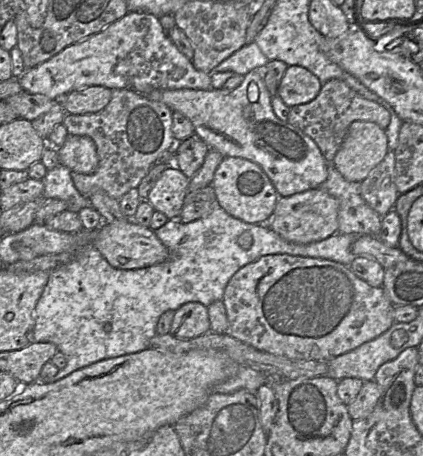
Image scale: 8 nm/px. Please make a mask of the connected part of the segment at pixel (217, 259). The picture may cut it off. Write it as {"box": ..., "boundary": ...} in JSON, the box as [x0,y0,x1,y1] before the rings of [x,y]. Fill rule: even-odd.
{"box":[31,198,366,381],"boundary":[[[216,198],[212,212],[207,217],[190,223],[168,220],[165,225],[154,230],[154,233],[169,253],[168,259],[163,263],[140,269],[118,269],[111,266],[95,247],[87,246],[68,262],[49,272],[48,282],[34,309],[35,325],[31,341],[54,343],[66,356],[67,364],[56,374],[56,381],[100,360],[149,348],[151,339],[157,334],[158,320],[165,311],[176,311],[189,302],[198,302],[208,307],[215,301],[223,301],[225,288],[232,276],[243,266],[263,256],[287,254],[326,259],[349,266],[356,257],[351,251],[353,243],[360,236],[366,235],[336,233],[319,242],[294,244],[281,238],[267,225],[253,225],[233,218],[220,207]],[[243,232],[249,232],[253,238],[248,250],[242,249],[237,242]]]}

